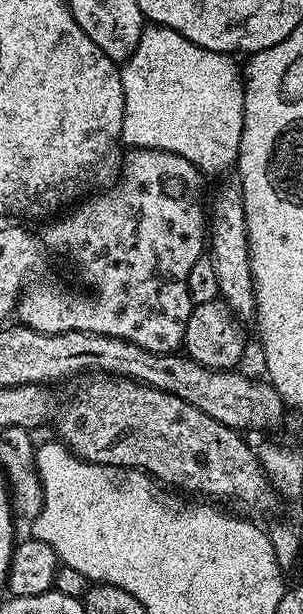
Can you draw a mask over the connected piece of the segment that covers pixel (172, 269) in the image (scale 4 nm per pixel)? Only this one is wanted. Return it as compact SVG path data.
M128 148L121 157L121 172L119 180L106 191L100 191L76 204L70 211L56 216L41 232L41 245L44 250L52 249L59 257L64 257L69 264L75 265L79 277L91 289L62 289L59 285L35 285L23 290L17 306L18 324L26 329L41 331L49 335L57 335L65 331L81 331L93 335L109 335L113 339L125 339L129 343L137 343L137 347L145 347L145 351L154 353L174 353L183 349L185 329L189 323L189 315L193 308L189 295L189 271L193 271L193 263L204 256L205 242L209 237L209 217L205 212L205 201L199 196L203 193L204 174L198 165L189 163L189 159L181 159L160 149L132 149Z

